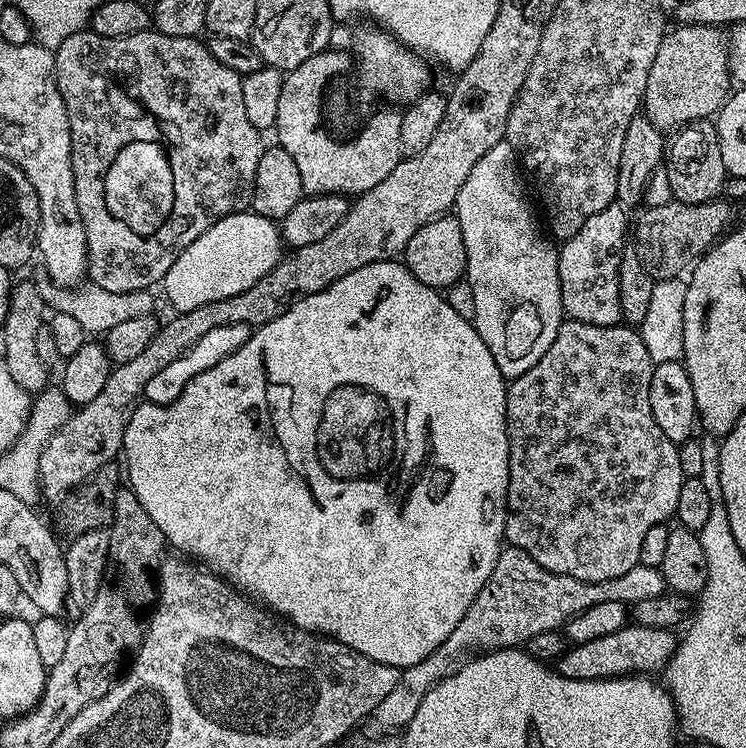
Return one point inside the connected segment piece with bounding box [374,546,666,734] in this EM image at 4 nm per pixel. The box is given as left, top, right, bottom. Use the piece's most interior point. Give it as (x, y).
(520, 599)

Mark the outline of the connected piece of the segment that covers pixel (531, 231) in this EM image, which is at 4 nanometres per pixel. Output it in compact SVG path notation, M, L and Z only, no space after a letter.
M502 142L478 158L474 170L470 170L470 178L466 178L462 190L458 190L454 205L454 215L462 226L462 238L466 242L466 278L474 290L474 323L482 342L486 342L490 354L494 354L494 362L498 362L498 370L502 370L505 378L526 374L526 370L530 370L530 366L534 366L534 362L538 362L538 358L550 350L550 342L554 342L566 319L558 278L560 254L557 245L546 235L538 216L536 221L524 197L523 183L522 165L515 150L507 142Z

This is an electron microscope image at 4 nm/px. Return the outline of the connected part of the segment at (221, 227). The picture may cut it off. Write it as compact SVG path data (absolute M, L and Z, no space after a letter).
M245 210L223 216L210 230L206 230L170 266L162 281L164 296L172 303L171 311L189 312L206 306L206 302L222 302L222 298L234 298L242 290L250 290L282 258L280 230L275 220L267 220L258 213Z

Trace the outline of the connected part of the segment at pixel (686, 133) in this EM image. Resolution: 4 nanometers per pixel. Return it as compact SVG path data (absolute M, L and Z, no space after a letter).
M711 119L696 120L673 131L666 144L662 167L670 178L672 199L680 200L683 204L701 204L717 199L724 191L726 173L715 123Z

